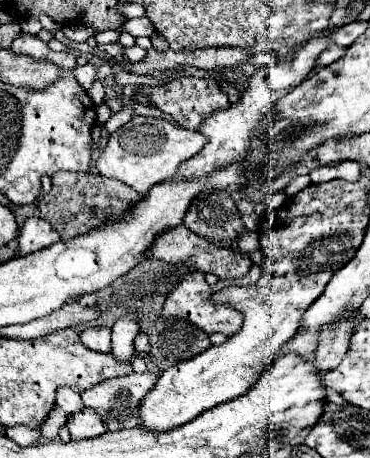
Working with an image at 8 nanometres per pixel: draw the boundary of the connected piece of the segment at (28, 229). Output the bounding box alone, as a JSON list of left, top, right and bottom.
[19,219,59,255]

